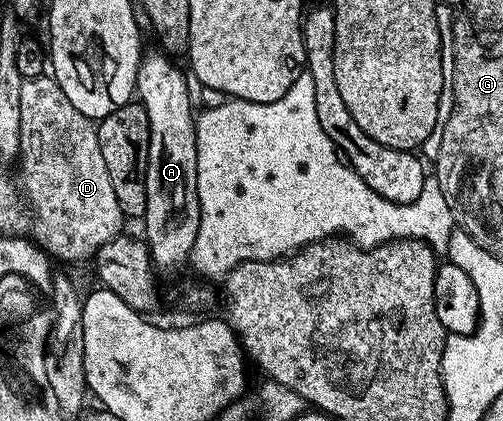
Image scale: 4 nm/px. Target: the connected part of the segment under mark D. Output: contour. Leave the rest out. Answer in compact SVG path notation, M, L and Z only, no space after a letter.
M42 74L25 80L23 82L23 90L21 91L21 121L19 122L19 142L21 150L19 153L19 161L21 160L21 188L25 191L25 196L29 199L29 204L33 207L33 216L37 221L33 224L33 232L36 243L40 245L46 253L52 257L58 256L61 260L85 260L96 257L97 251L104 244L111 242L115 237L122 235L123 217L119 210L119 202L115 198L115 190L111 186L111 174L107 174L107 162L103 162L103 150L99 150L99 138L94 121L88 120L83 114L79 114L79 110L75 110L75 106L71 106L71 102L67 102L67 98L63 94L63 90L58 86L52 75Z

